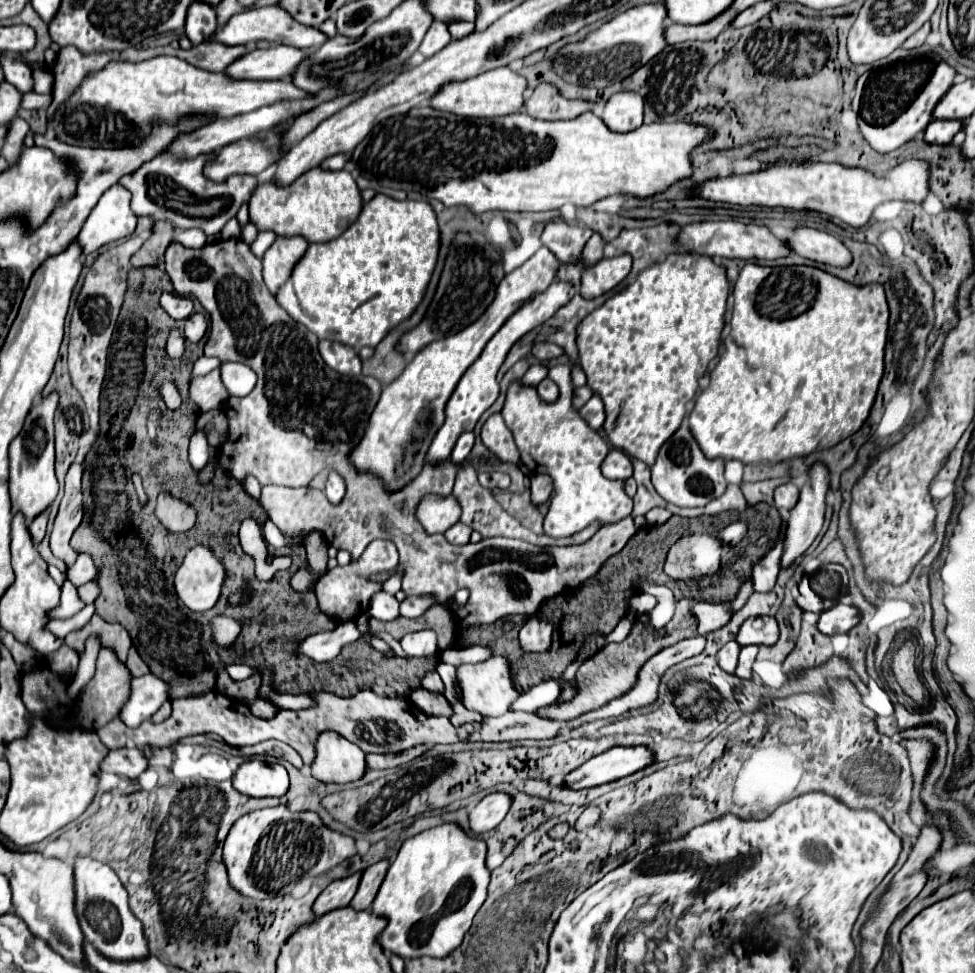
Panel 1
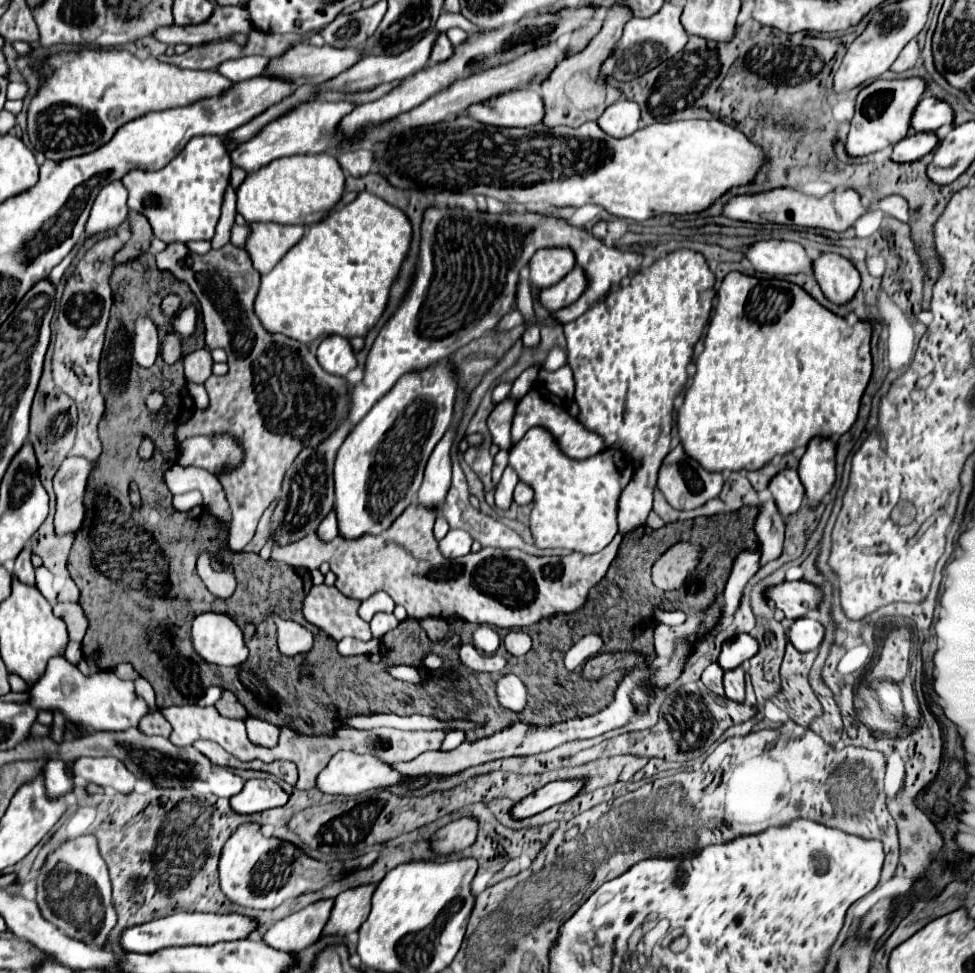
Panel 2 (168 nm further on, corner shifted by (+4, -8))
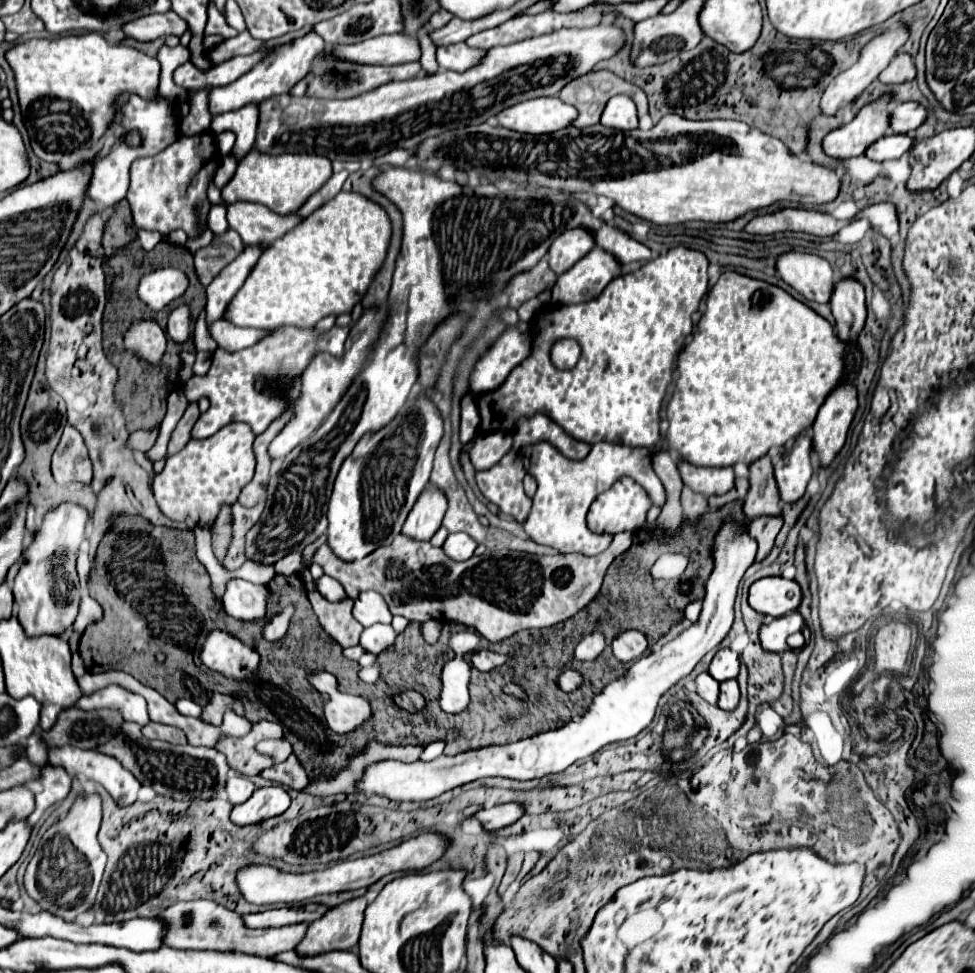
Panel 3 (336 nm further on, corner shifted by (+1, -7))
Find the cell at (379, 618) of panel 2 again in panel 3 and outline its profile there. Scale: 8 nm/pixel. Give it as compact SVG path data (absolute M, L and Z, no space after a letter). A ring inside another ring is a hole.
M371 625L367 627L363 633L361 633L361 639L359 639L359 645L365 649L365 653L371 653L371 655L379 655L383 653L385 649L389 649L395 641L395 633L393 633L393 627L391 625Z

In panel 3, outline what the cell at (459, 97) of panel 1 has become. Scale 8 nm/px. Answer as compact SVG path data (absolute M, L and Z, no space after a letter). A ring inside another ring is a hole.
M537 97L501 111L497 119L511 131L529 135L551 135L559 129L569 127L577 119L577 115L577 109L563 103L559 97Z

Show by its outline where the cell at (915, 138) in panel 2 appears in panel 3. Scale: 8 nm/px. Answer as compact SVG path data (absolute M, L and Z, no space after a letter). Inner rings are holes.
M887 135L877 139L867 151L865 155L873 161L887 161L887 159L899 159L903 153L909 151L909 147L913 145L913 139L907 135Z

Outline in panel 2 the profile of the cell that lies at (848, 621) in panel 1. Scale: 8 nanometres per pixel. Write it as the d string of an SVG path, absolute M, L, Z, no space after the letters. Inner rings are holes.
M798 618L792 628L790 628L790 636L788 640L800 650L800 652L808 652L808 650L818 650L818 646L822 644L824 638L824 626L816 620L816 618Z

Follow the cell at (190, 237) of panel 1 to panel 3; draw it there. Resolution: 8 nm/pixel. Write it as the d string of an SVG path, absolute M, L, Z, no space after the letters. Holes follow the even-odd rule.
M137 229L137 241L143 249L153 249L159 241L161 241L161 233L159 231L145 231L145 229Z

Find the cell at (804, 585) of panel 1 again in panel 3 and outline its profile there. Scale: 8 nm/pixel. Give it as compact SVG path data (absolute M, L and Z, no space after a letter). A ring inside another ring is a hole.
M763 577L749 587L749 605L769 617L781 617L797 611L801 589L795 581L783 577Z

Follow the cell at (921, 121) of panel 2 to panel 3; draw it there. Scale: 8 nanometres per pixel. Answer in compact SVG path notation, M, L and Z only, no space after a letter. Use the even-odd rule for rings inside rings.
M901 103L893 107L889 115L889 127L893 129L893 133L907 133L911 129L917 129L925 121L925 115L925 107L921 107L919 103Z

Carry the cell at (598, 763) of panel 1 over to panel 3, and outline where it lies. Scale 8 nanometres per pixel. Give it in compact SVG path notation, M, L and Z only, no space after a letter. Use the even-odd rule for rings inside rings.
M505 803L505 805L495 805L491 809L483 807L473 815L473 819L477 819L485 831L497 831L497 829L503 829L503 827L515 823L521 815L523 815L521 805Z

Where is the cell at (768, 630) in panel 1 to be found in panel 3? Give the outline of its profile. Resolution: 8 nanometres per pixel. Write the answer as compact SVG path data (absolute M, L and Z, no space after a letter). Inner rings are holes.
M719 649L717 655L713 657L707 673L719 683L727 681L727 679L735 679L739 673L739 655L733 653L731 649Z

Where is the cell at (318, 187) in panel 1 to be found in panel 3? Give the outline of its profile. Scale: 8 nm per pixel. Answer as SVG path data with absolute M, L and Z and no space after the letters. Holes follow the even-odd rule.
M251 149L237 165L233 179L221 189L223 203L255 201L279 215L299 209L331 177L331 161L321 155L265 155Z

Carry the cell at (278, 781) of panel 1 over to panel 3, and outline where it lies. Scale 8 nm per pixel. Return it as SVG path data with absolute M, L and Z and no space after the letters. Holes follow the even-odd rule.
M279 785L257 789L245 803L237 805L231 813L231 821L239 827L257 825L271 817L277 817L289 809L291 797Z

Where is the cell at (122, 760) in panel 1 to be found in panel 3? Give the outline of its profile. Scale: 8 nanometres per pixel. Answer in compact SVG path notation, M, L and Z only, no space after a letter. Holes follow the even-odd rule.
M65 745L65 747L47 747L47 759L49 759L51 765L63 767L69 775L83 773L87 779L93 779L93 781L101 783L119 807L127 807L127 805L131 805L131 803L135 803L137 791L141 789L141 783L135 779L133 773L129 773L115 757L105 755L105 753L97 751L97 749L85 751L85 749L71 747L71 745Z

